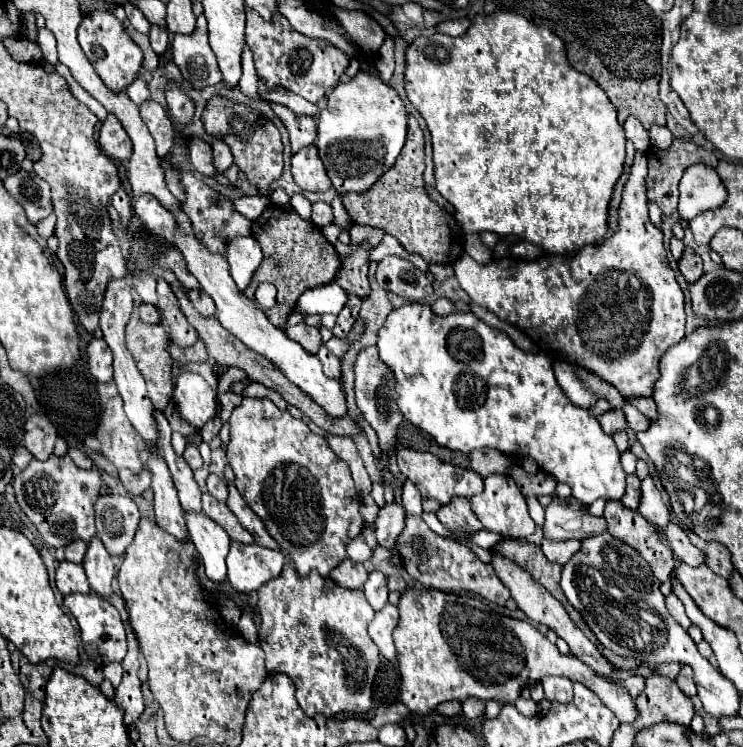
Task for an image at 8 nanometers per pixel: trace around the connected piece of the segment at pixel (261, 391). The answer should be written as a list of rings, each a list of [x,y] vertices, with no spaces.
[[[251,382],[251,384],[247,384],[247,388],[243,390],[243,396],[249,396],[249,398],[269,398],[279,410],[285,410],[285,408],[287,408],[287,402],[281,398],[279,392],[267,388],[267,386],[259,384],[259,382]]]

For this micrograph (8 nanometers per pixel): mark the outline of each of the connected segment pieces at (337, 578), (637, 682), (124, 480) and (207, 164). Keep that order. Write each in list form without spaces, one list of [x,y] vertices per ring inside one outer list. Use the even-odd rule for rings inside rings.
[[[345,558],[339,566],[335,566],[335,568],[331,570],[329,576],[331,576],[331,580],[333,580],[335,584],[339,584],[339,586],[343,586],[343,588],[355,590],[355,588],[361,588],[361,586],[365,584],[369,572],[367,572],[367,568],[365,568],[363,564]]]
[[[629,676],[629,678],[625,678],[623,686],[625,686],[625,688],[627,688],[627,692],[631,694],[631,698],[637,698],[637,696],[643,692],[645,678],[643,678],[643,676]]]
[[[143,468],[139,474],[133,474],[131,470],[119,470],[119,480],[125,486],[125,490],[133,496],[143,494],[151,486],[151,474]]]
[[[191,136],[191,142],[189,142],[189,156],[191,156],[191,164],[195,170],[199,170],[201,174],[213,178],[217,172],[213,168],[213,162],[211,162],[211,146],[203,140],[203,138],[197,138],[197,136]]]

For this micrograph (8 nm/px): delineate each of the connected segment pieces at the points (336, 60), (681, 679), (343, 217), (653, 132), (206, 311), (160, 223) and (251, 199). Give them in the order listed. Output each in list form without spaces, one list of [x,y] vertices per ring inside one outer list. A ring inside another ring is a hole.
[[[245,6],[245,14],[246,43],[253,52],[257,76],[267,84],[267,90],[281,86],[293,94],[303,96],[311,104],[317,104],[327,96],[331,88],[339,84],[349,66],[349,56],[331,46],[331,42],[299,34],[279,12],[275,14],[275,18],[271,18],[271,22],[263,22],[263,18],[259,18],[259,14],[255,14],[255,10],[251,10],[249,6]]]
[[[683,666],[679,676],[677,676],[677,684],[679,688],[687,694],[687,696],[695,696],[697,694],[697,688],[695,688],[695,682],[693,682],[693,670],[689,666]]]
[[[335,194],[335,198],[333,198],[333,202],[331,202],[331,208],[333,208],[333,216],[335,216],[335,224],[341,224],[343,226],[343,230],[347,230],[349,226],[351,226],[351,222],[349,222],[349,216],[347,216],[347,210],[343,208],[343,204],[341,204],[341,198],[339,198],[339,194]]]
[[[651,126],[649,136],[651,136],[651,148],[667,148],[673,142],[673,136],[667,126]]]
[[[189,290],[189,300],[193,302],[195,310],[201,314],[201,316],[213,316],[215,314],[215,304],[211,302],[211,298],[207,298],[207,294],[203,290]]]
[[[143,194],[135,200],[133,204],[135,214],[143,220],[143,224],[147,228],[151,228],[151,232],[163,236],[169,244],[173,244],[173,230],[175,230],[175,218],[169,210],[165,210],[155,198],[151,198],[151,194]]]
[[[263,194],[241,196],[233,204],[235,204],[235,210],[247,214],[247,220],[255,220],[255,216],[259,216],[265,210],[265,206],[269,204],[269,196],[263,196]]]

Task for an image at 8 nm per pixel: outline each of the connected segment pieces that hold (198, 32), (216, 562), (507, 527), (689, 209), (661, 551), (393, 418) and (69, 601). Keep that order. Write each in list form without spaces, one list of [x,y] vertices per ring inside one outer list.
[[[203,14],[197,17],[195,30],[191,34],[175,36],[171,52],[183,80],[195,90],[203,90],[221,82],[215,54],[207,42],[207,22]]]
[[[183,510],[183,514],[187,520],[189,538],[195,544],[197,552],[201,554],[207,576],[213,582],[225,580],[227,578],[225,558],[231,546],[229,534],[219,524],[215,524],[211,518],[207,518],[203,512]]]
[[[489,474],[485,478],[483,494],[477,494],[471,498],[471,508],[473,508],[475,516],[479,518],[479,522],[483,524],[485,530],[501,532],[501,534],[515,538],[515,540],[523,540],[535,532],[535,522],[531,520],[531,516],[527,512],[525,496],[521,494],[521,490],[515,486],[515,482],[509,476]]]
[[[693,164],[685,170],[679,182],[679,216],[691,220],[703,210],[721,206],[727,198],[727,190],[715,168],[705,164]]]
[[[609,502],[605,506],[605,520],[611,536],[633,546],[651,566],[659,582],[667,582],[677,566],[673,550],[659,536],[657,526],[651,526],[639,512],[625,508],[621,502]]]
[[[369,346],[365,350],[361,350],[355,358],[355,366],[353,366],[353,372],[355,372],[355,400],[357,400],[357,406],[359,410],[363,412],[365,420],[371,424],[371,428],[377,432],[379,436],[379,444],[383,448],[383,464],[387,464],[387,450],[393,446],[395,442],[395,434],[397,434],[397,428],[401,424],[401,412],[397,408],[397,398],[395,398],[395,382],[391,380],[393,374],[391,370],[379,360],[379,352],[375,346]]]
[[[95,592],[71,594],[71,596],[65,596],[65,606],[69,608],[69,612],[75,616],[75,620],[79,624],[81,638],[83,638],[87,654],[99,666],[107,666],[111,662],[121,662],[125,658],[125,654],[127,654],[125,628],[123,628],[123,622],[121,622],[121,616],[119,616],[117,608],[109,600],[97,596]]]

